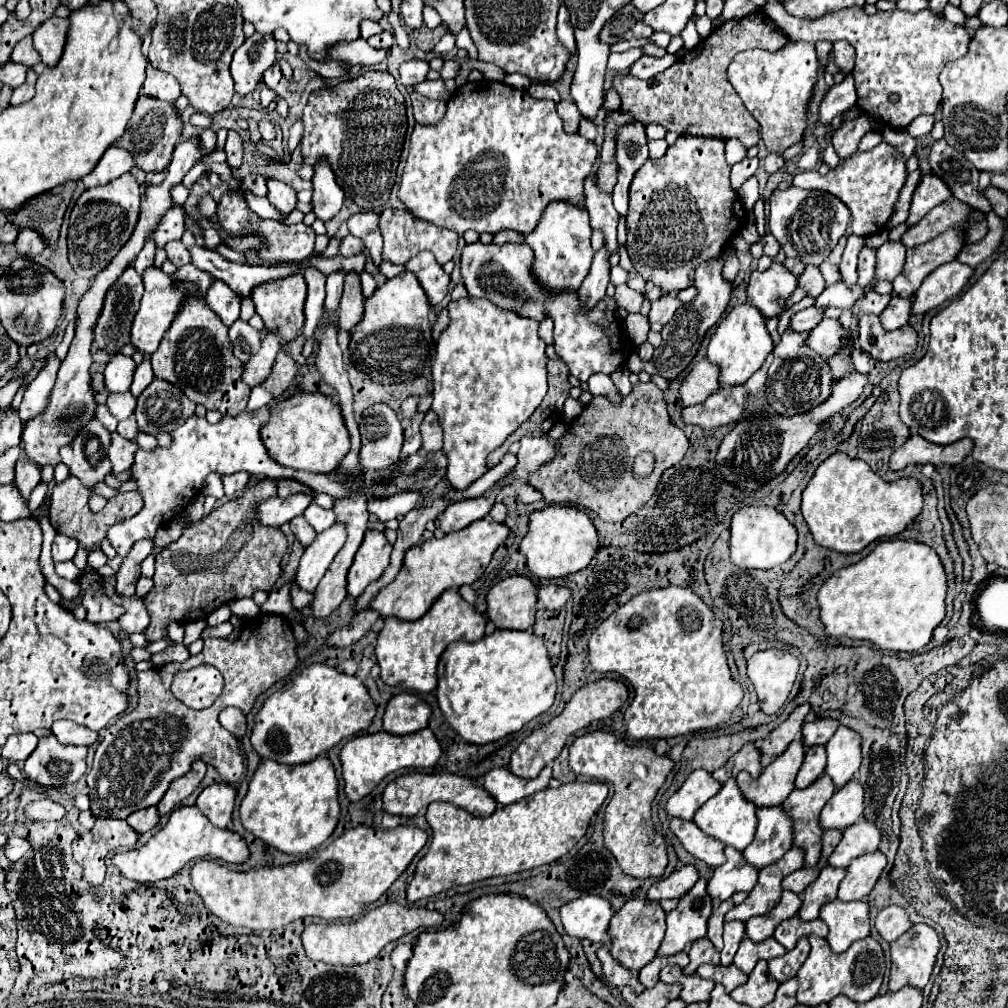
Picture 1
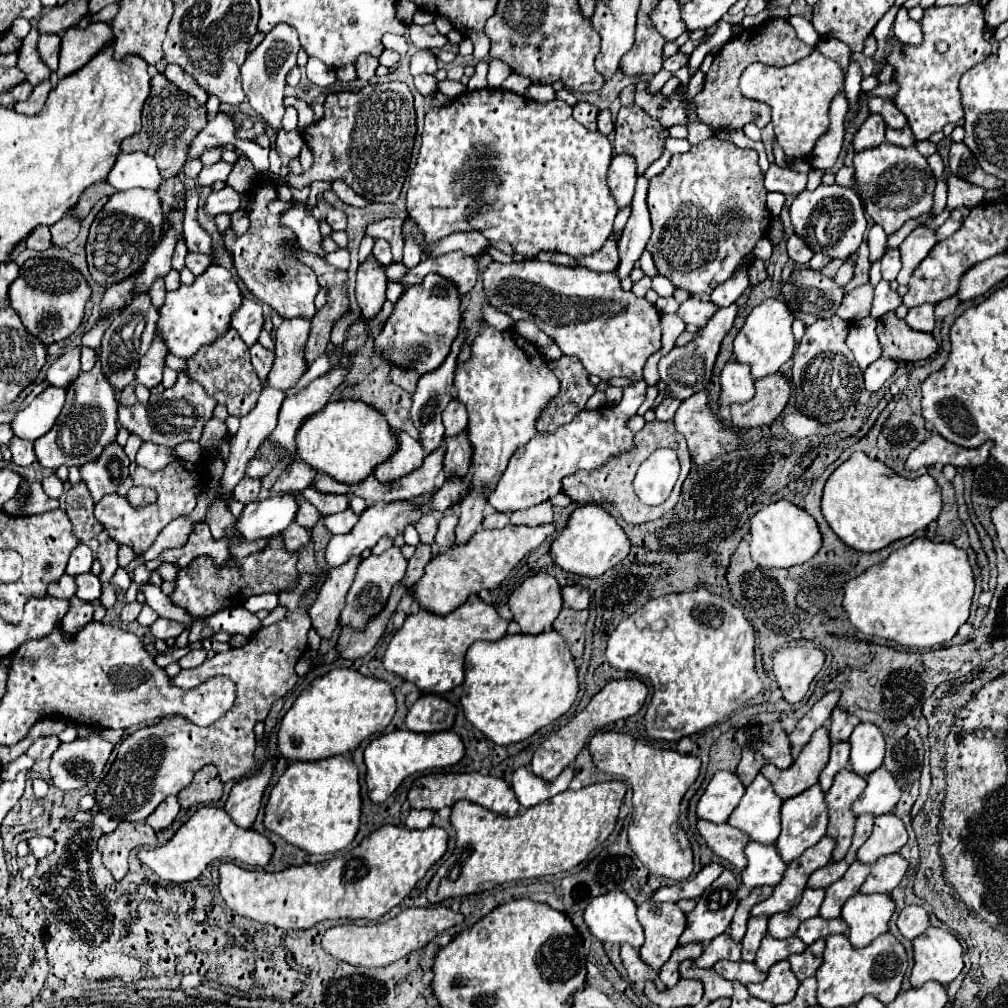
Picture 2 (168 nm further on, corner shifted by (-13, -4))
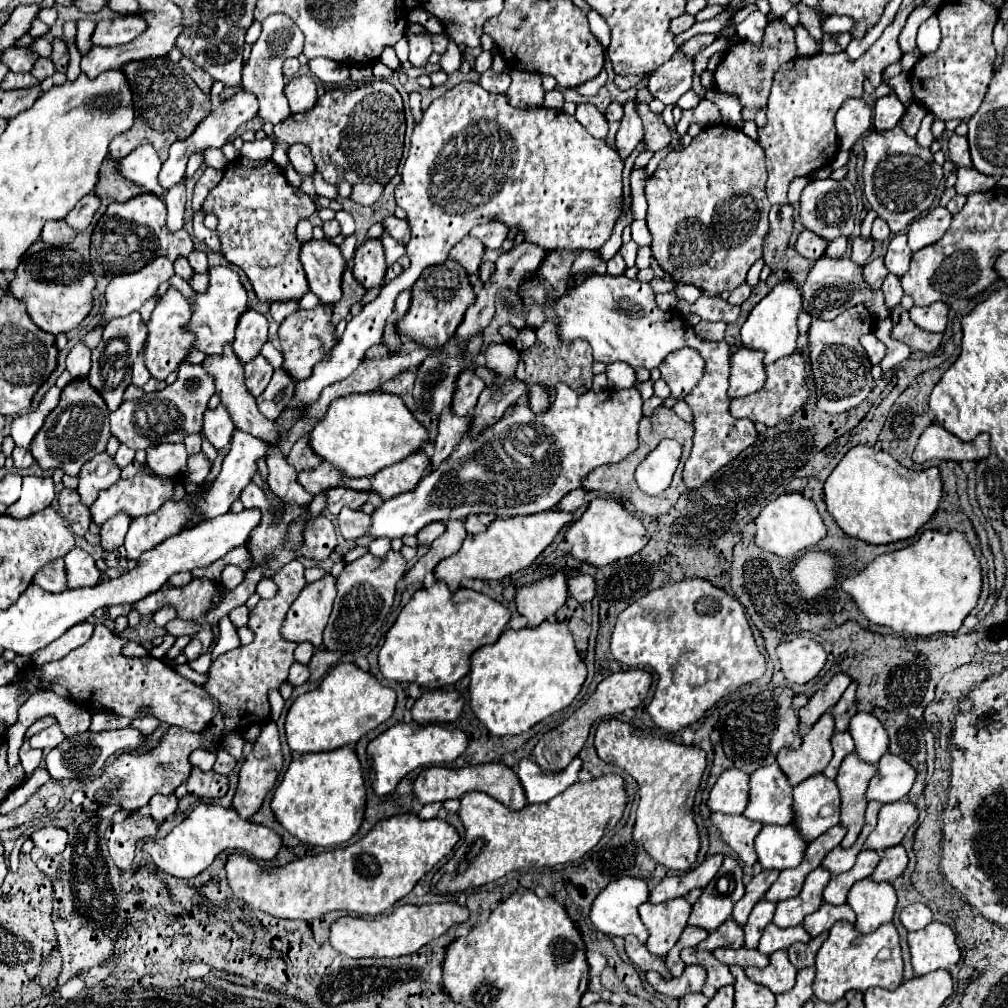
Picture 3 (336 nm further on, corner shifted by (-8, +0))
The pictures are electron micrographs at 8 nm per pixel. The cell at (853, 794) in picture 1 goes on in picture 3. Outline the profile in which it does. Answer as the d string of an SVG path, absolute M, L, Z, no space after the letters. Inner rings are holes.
M886 753L878 763L878 775L870 781L866 797L880 803L900 801L908 795L916 779L916 769L898 755Z

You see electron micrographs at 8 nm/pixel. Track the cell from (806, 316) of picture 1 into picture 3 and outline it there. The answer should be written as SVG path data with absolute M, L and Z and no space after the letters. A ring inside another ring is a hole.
M878 257L878 259L872 259L864 265L864 277L866 277L866 283L872 287L872 289L880 289L882 287L882 281L886 279L888 275L888 269L884 265L884 257Z

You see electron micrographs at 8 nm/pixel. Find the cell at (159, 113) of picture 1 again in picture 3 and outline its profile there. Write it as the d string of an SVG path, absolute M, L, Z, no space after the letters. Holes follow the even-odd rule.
M150 57L148 61L128 61L120 67L130 83L136 119L132 129L118 135L110 143L110 155L114 159L126 157L138 145L150 143L162 161L168 159L168 149L174 141L192 135L196 125L210 113L210 95L202 93L200 87L180 69L178 63L170 63L166 57Z

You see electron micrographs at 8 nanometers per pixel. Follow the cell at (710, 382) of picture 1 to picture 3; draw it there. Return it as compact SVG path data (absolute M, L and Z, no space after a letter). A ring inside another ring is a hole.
M738 349L730 359L730 389L728 395L732 399L756 393L764 387L766 381L766 367L764 367L764 353L756 349Z

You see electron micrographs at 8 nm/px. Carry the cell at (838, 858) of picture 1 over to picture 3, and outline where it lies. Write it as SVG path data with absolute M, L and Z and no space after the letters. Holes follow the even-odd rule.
M910 801L882 805L878 825L874 833L868 837L866 847L874 851L884 851L888 847L898 845L908 833L908 829L916 823L916 819L918 819L918 807L912 805Z

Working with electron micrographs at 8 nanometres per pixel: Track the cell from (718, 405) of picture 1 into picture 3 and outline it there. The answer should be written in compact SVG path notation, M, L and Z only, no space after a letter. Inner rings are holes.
M792 353L784 359L778 359L772 365L768 365L768 379L766 379L764 389L756 391L748 397L732 399L730 413L732 413L732 417L748 417L756 423L772 427L772 425L778 425L780 421L788 419L796 411L800 411L808 399L810 399L810 389L806 387L806 361L800 353Z

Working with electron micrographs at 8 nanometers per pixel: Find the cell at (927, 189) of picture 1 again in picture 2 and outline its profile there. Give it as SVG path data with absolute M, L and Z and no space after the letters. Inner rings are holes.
M955 175L947 177L947 209L957 209L957 207L975 207L983 201L983 187L971 185Z

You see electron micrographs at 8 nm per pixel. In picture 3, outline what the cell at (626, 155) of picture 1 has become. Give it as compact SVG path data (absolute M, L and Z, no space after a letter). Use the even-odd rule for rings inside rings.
M630 241L630 243L626 243L626 245L620 247L620 253L622 253L622 257L624 257L624 261L626 261L628 267L636 265L636 251L638 251L638 245L634 241Z

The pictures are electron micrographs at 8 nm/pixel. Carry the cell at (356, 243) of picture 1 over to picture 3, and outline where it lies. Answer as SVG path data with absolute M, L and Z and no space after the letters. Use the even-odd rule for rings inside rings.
M382 235L382 239L384 239L382 243L384 243L384 249L386 249L386 261L388 261L388 265L394 263L394 261L398 261L406 253L406 247L402 243L398 243L396 239L392 239L390 235Z

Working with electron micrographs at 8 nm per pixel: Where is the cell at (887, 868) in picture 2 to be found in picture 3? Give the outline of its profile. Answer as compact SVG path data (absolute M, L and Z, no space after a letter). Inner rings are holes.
M894 845L884 851L882 861L878 863L878 867L872 873L872 879L892 883L896 877L900 877L906 871L906 867L908 867L908 855L906 855L904 847Z

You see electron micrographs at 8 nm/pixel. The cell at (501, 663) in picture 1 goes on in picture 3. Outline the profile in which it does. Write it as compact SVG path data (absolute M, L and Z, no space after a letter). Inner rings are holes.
M544 621L536 629L506 629L494 645L484 645L472 655L470 667L470 707L492 735L520 735L538 721L568 707L586 681L586 665L576 651L570 629L558 621Z

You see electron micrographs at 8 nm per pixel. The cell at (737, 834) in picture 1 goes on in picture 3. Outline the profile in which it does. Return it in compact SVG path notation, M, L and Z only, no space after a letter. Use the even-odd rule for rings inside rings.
M774 761L772 765L760 767L750 775L750 803L744 811L744 817L760 821L764 825L788 825L794 817L794 801L792 801L792 785L780 765Z

